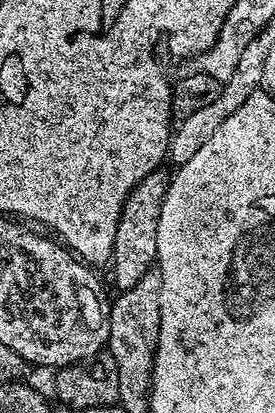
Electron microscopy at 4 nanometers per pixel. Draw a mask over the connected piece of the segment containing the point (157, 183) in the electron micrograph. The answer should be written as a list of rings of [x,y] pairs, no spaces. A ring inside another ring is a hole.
[[[165,171],[150,173],[134,189],[131,189],[116,229],[114,254],[108,262],[108,269],[114,272],[114,281],[119,290],[136,287],[146,272],[155,268],[158,260],[156,231],[160,231],[160,207],[170,186],[171,174]]]

